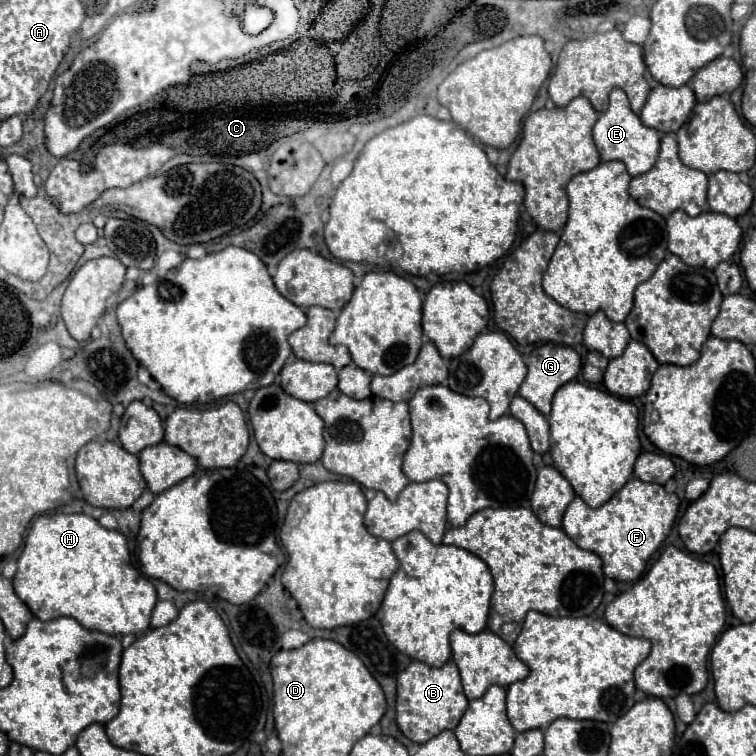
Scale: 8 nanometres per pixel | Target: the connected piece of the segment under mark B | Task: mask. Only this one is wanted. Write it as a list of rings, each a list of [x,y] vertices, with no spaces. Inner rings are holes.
[[[451,660],[441,668],[411,662],[397,678],[397,726],[411,742],[423,744],[443,730],[453,730],[465,714],[467,704],[459,670]]]

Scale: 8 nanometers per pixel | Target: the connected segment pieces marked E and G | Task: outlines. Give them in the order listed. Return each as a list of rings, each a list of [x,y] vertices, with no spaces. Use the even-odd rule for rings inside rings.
[[[615,88],[609,94],[609,108],[599,116],[597,124],[593,126],[593,140],[599,150],[601,160],[619,160],[627,166],[627,172],[631,176],[641,176],[641,174],[649,172],[649,168],[653,168],[653,164],[657,160],[661,134],[653,128],[643,126],[639,116],[631,112],[625,92]]]
[[[543,344],[537,346],[529,358],[527,358],[527,376],[519,388],[519,396],[525,398],[527,402],[531,402],[543,416],[547,416],[551,412],[551,400],[557,392],[557,388],[561,388],[563,384],[571,382],[579,370],[581,370],[581,358],[579,354],[569,348],[569,346],[561,346],[561,344]]]

